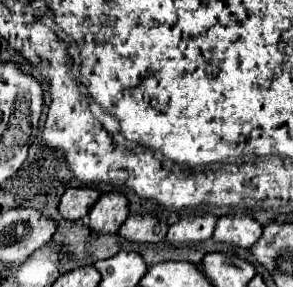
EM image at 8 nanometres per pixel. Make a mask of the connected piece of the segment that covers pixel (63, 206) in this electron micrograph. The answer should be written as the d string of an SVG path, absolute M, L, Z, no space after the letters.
M68 188L60 200L60 214L68 220L78 220L90 212L100 192L94 188Z

